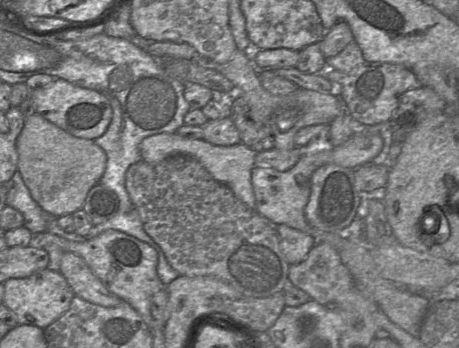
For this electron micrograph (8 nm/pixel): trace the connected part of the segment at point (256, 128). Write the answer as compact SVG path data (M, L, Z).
M235 94L232 102L231 119L240 133L241 142L256 152L271 150L275 138L269 126L256 121L244 97Z

